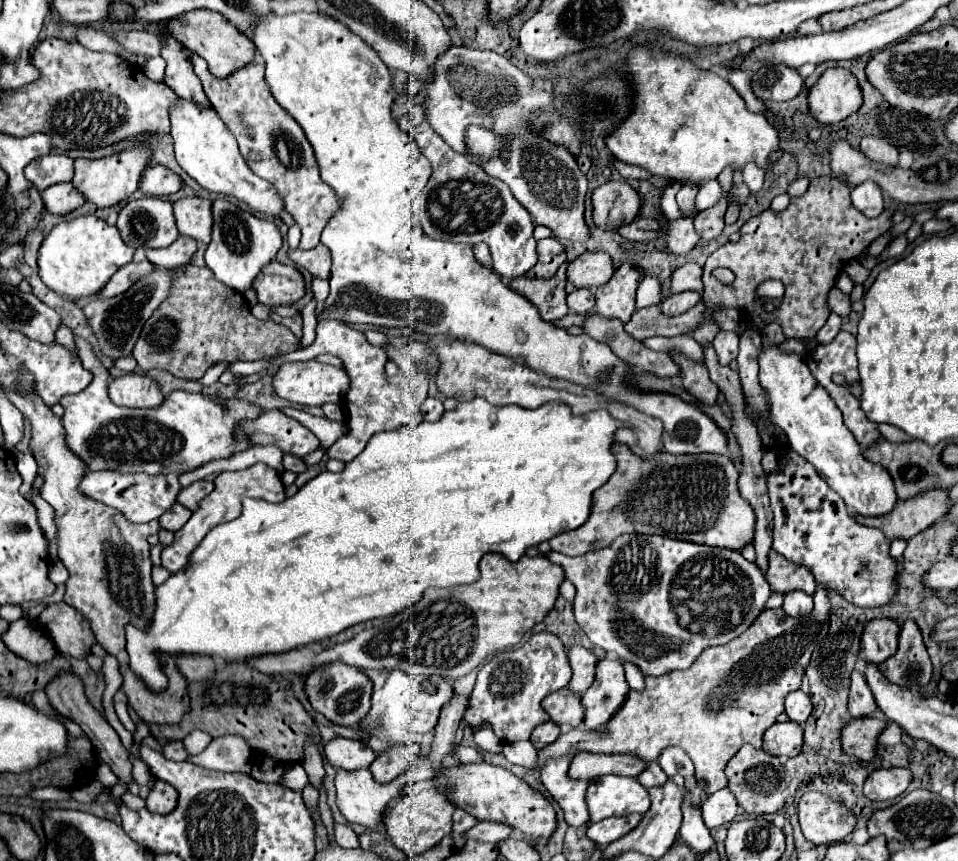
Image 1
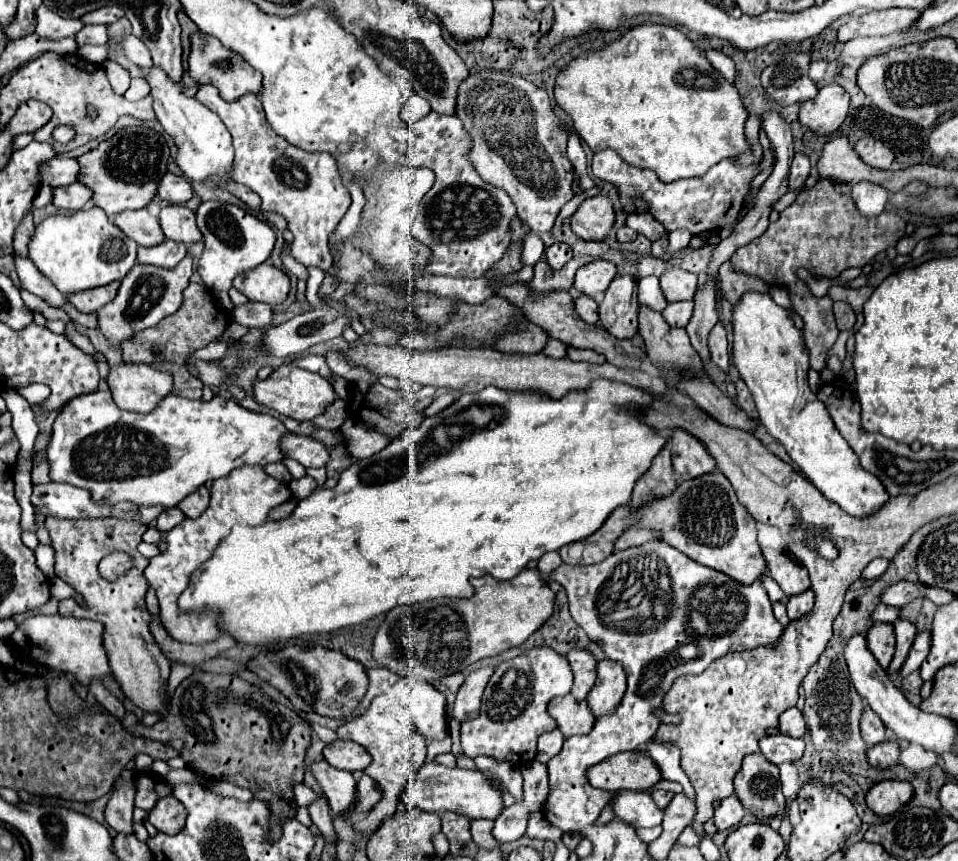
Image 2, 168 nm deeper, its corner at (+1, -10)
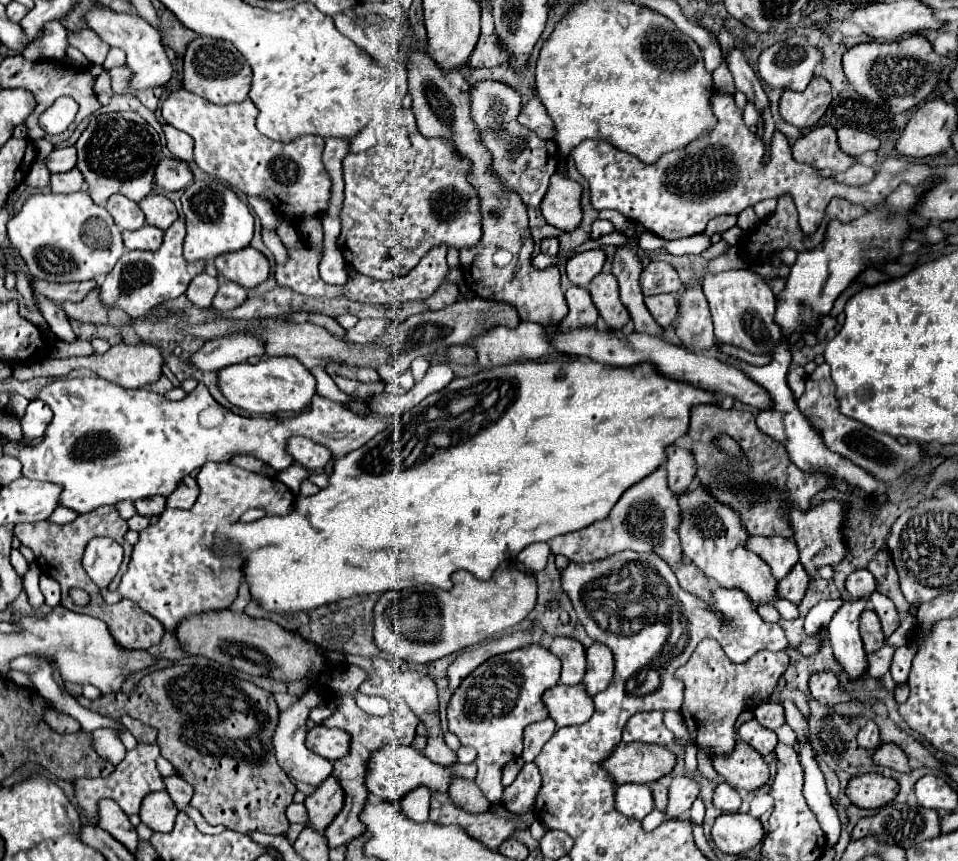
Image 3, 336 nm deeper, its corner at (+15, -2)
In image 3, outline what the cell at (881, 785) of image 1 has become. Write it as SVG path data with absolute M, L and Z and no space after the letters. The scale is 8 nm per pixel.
M865 773L849 779L845 795L849 801L861 809L877 809L893 801L897 795L897 781L883 777L881 773Z

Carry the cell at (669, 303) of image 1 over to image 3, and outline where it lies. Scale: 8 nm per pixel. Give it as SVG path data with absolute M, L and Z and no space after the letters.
M653 295L653 297L645 297L645 305L649 309L649 313L653 315L653 319L661 325L667 327L675 321L677 317L677 301L675 295Z

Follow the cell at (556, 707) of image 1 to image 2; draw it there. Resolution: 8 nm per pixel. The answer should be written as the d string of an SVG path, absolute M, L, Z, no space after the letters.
M571 695L555 697L549 703L547 711L557 721L557 727L565 737L583 735L583 733L591 731L591 727L595 723L587 703L585 701L579 703L577 699L571 699Z

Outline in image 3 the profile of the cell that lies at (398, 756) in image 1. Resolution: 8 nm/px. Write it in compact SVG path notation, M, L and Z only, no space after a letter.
M327 777L321 787L315 789L305 799L305 809L307 809L307 827L313 827L315 831L323 831L331 821L333 815L341 809L343 803L343 791L337 779Z

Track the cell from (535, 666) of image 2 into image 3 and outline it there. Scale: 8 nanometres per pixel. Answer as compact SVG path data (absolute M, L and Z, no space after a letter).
M527 645L523 649L495 655L471 671L447 705L449 731L457 735L461 745L477 749L477 777L475 783L481 787L491 803L501 801L503 767L517 759L523 751L523 729L529 723L549 717L541 695L559 683L561 661L541 645Z

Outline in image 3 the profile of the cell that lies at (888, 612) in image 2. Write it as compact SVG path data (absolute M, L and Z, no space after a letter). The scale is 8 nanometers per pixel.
M833 599L833 601L821 601L817 603L805 617L805 623L803 623L803 629L805 633L813 635L813 633L821 633L823 629L827 629L833 613L843 605L845 601L843 599Z

